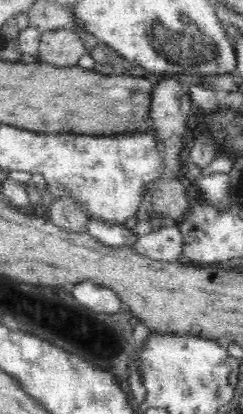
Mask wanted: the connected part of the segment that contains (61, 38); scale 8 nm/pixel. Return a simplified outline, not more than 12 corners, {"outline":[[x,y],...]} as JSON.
{"outline":[[43,32],[38,62],[73,67],[86,50],[77,33]]}

